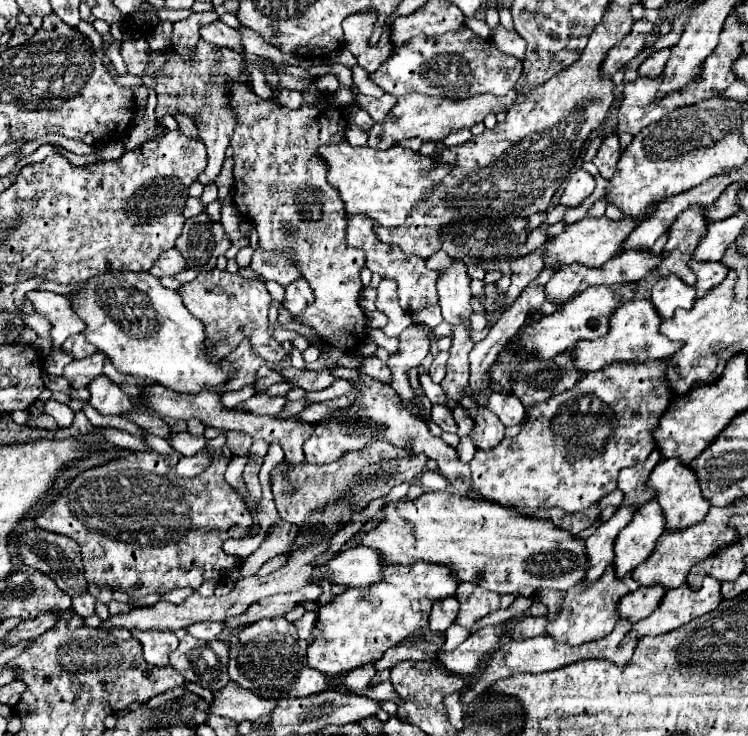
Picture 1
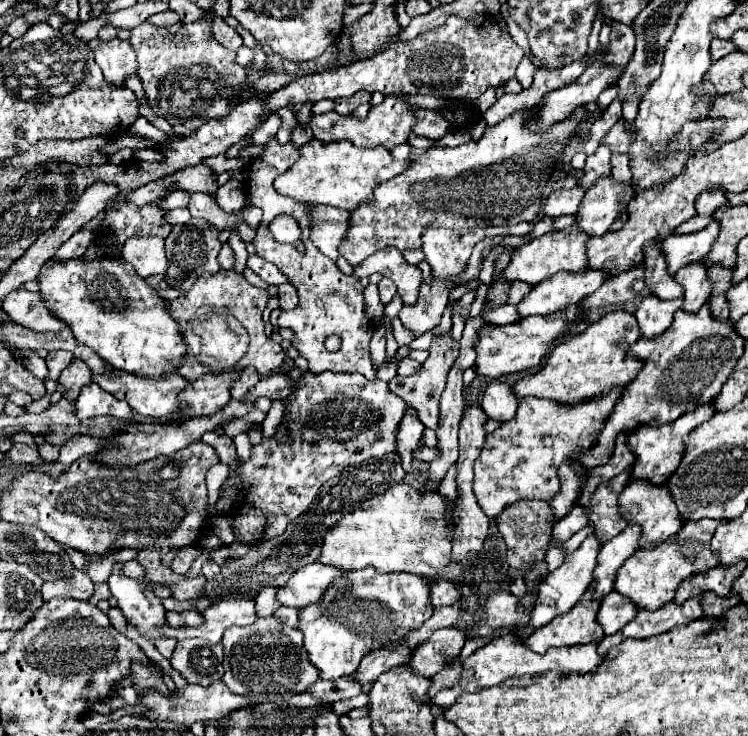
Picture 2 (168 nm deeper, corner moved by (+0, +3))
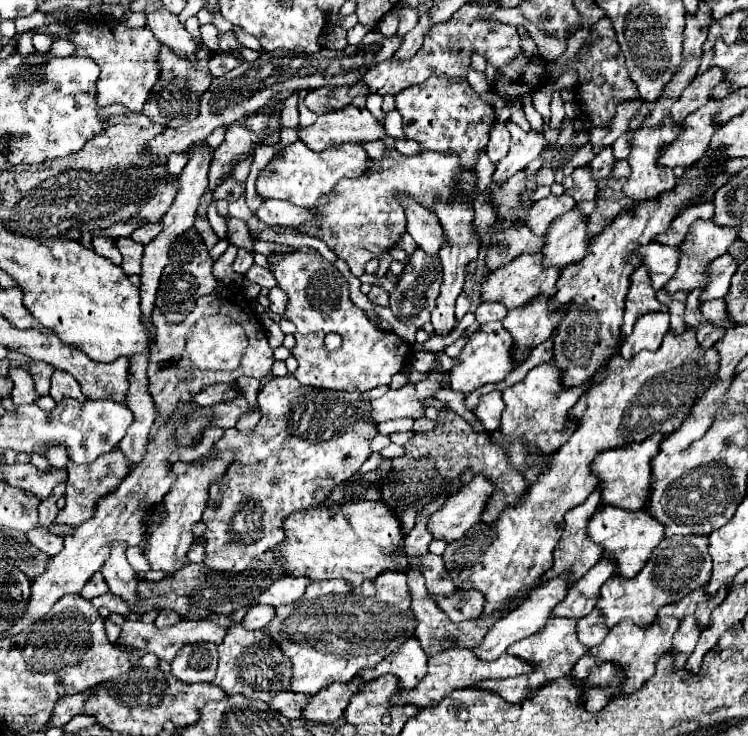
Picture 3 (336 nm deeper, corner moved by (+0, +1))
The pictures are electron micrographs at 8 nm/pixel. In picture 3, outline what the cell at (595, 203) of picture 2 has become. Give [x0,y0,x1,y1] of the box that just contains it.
[542,207,588,267]

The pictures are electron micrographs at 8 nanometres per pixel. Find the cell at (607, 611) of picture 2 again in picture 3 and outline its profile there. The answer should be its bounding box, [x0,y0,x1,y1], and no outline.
[576,609,610,647]

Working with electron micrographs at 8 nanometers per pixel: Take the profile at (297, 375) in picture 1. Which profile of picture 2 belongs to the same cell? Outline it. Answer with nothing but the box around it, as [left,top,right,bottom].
[242,373,292,403]

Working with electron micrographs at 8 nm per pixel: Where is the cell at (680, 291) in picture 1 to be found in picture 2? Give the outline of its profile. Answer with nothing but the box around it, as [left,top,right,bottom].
[634,295,682,339]

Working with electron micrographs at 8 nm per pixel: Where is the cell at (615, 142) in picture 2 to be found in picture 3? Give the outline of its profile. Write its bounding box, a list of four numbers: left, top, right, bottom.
[590,147,616,179]

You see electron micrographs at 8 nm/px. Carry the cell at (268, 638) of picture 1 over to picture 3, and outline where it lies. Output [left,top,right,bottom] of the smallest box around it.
[212,621,292,703]

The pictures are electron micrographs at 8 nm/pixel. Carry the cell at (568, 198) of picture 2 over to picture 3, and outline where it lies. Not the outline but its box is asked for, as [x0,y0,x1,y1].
[524,193,576,235]

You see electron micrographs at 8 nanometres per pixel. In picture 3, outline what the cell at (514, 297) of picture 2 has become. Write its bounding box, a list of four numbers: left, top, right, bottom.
[474,301,508,323]

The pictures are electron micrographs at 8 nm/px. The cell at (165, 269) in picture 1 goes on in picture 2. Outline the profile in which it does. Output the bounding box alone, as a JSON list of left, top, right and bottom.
[122,237,168,277]

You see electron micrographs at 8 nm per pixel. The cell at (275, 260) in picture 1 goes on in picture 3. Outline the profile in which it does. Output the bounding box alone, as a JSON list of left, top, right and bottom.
[246,263,278,289]

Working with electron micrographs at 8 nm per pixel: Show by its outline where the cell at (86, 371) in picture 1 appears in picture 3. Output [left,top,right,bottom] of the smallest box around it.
[50,371,86,403]

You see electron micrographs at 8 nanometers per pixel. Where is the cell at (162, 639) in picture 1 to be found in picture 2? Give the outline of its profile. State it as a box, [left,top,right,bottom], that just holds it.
[108,563,166,641]

